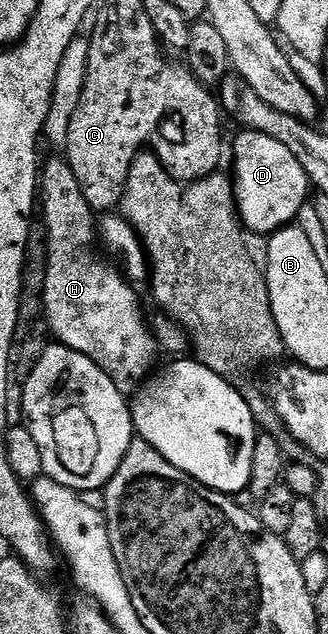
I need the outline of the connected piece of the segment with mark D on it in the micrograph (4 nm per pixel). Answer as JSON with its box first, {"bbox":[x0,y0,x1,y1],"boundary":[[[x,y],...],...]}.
{"bbox":[232,129,312,237],"boundary":[[[249,129],[241,132],[243,135],[234,143],[234,175],[232,174],[232,186],[236,200],[236,210],[241,222],[247,228],[259,231],[263,237],[278,231],[281,227],[289,227],[295,222],[294,219],[302,211],[302,206],[311,198],[312,184],[306,176],[305,169],[294,154],[285,147],[278,139],[268,137],[259,131]]]}

